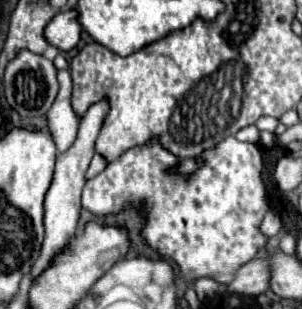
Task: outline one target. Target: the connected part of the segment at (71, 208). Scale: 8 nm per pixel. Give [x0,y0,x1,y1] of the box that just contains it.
[32,98,110,280]

